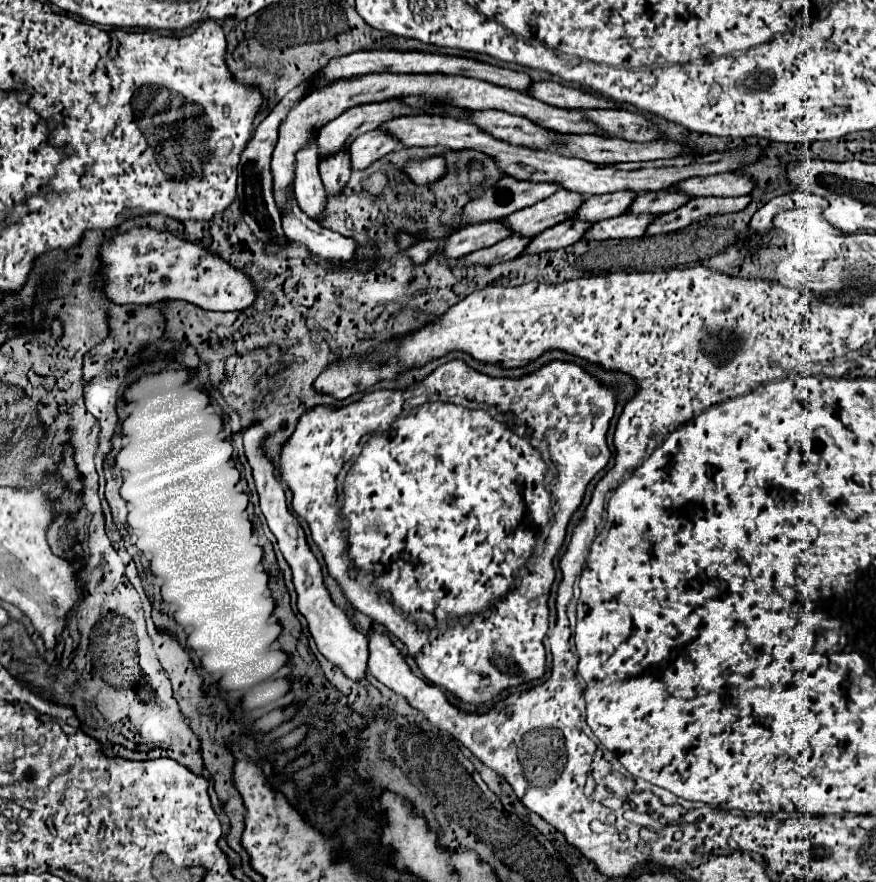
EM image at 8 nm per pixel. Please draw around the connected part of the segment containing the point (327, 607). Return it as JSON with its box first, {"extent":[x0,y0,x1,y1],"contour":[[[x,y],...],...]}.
{"extent":[243,422,367,680],"contour":[[[255,422],[249,424],[247,432],[243,434],[245,456],[247,456],[249,466],[253,470],[261,510],[267,518],[267,524],[269,524],[271,532],[277,538],[279,550],[283,552],[287,564],[291,566],[293,584],[295,584],[295,590],[297,590],[297,608],[305,616],[305,620],[309,624],[309,632],[311,632],[319,652],[329,662],[339,666],[351,680],[361,680],[361,678],[365,678],[365,670],[367,670],[367,638],[361,632],[355,630],[355,626],[351,624],[347,614],[339,606],[335,606],[335,602],[331,600],[331,592],[327,590],[325,580],[323,580],[321,564],[317,562],[315,554],[311,552],[299,520],[291,514],[291,510],[287,506],[287,500],[285,500],[285,490],[279,484],[279,480],[275,478],[275,462],[267,456],[265,448],[263,448],[263,442],[267,440],[267,436],[269,436],[267,430],[257,426]]]}

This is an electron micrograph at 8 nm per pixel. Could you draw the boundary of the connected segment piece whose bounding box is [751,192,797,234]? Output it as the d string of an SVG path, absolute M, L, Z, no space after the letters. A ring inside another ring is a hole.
M797 192L793 194L783 194L783 196L777 196L773 198L771 202L767 202L761 210L755 212L753 220L751 220L751 230L755 234L763 234L771 228L771 220L775 214L779 214L781 210L787 210L787 208L797 208Z

